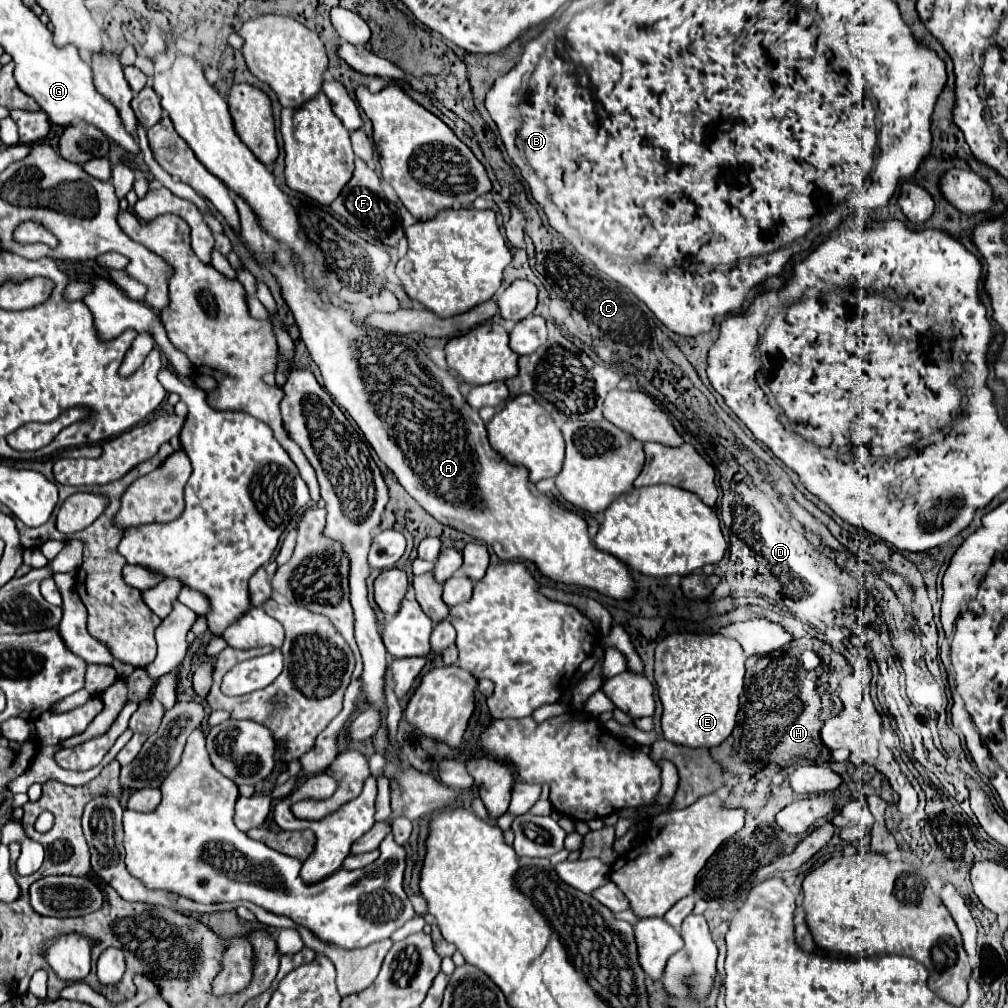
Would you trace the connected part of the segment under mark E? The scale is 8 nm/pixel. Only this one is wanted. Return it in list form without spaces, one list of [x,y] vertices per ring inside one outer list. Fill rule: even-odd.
[[[673,633],[659,641],[655,649],[655,683],[657,693],[663,703],[663,737],[667,741],[687,745],[687,747],[715,747],[729,737],[735,727],[737,711],[739,711],[739,695],[743,693],[743,677],[745,677],[745,651],[735,639],[723,637],[719,633],[713,635],[697,635],[697,633]]]

